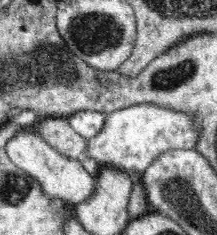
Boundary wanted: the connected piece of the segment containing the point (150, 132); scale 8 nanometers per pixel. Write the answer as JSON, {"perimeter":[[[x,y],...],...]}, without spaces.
{"perimeter":[[[144,103],[124,107],[123,109],[112,111],[110,114],[105,114],[102,130],[94,138],[86,138],[86,152],[84,152],[83,156],[94,159],[100,166],[112,167],[138,175],[140,172],[146,171],[164,150],[173,148],[173,150],[196,151],[198,138],[200,138],[200,131],[198,131],[198,125],[192,121],[192,115],[168,109],[168,107],[160,107],[154,105],[154,103]]]}

